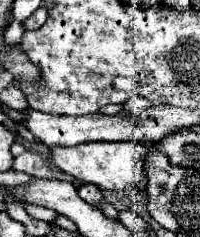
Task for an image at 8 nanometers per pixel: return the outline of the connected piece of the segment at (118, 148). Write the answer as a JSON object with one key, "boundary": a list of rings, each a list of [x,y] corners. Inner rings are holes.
{"boundary":[[[100,141],[100,143],[84,143],[74,147],[52,147],[50,159],[58,169],[74,175],[82,183],[94,183],[96,187],[108,191],[126,191],[146,181],[144,145],[136,141],[120,141],[120,143]]]}

